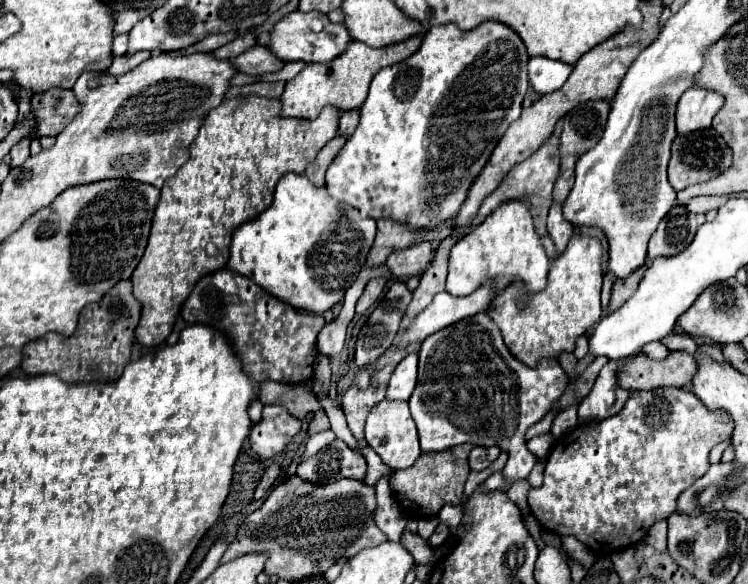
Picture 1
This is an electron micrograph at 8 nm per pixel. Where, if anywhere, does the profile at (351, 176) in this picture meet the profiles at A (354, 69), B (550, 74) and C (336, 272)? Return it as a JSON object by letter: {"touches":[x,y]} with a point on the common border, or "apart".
{"A":{"touches":[386,66]},"B":{"touches":[528,72]},"C":{"touches":[348,204]}}

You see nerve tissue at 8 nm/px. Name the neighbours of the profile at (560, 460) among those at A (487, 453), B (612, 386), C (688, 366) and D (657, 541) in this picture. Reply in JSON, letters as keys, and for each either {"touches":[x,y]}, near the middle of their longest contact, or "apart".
{"A":"apart","B":{"touches":[608,416]},"C":{"touches":[661,386]},"D":{"touches":[652,526]}}

